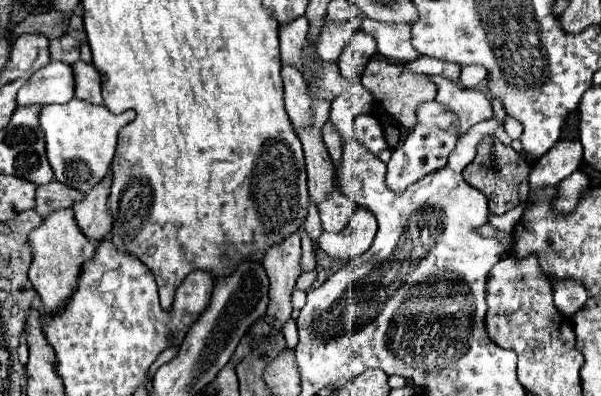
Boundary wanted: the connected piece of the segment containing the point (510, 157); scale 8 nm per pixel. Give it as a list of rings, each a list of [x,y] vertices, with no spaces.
[[[488,137],[488,139],[480,141],[474,161],[464,169],[464,179],[468,185],[476,187],[478,191],[482,191],[486,195],[490,213],[502,215],[518,205],[518,201],[520,201],[518,187],[528,177],[528,173],[530,173],[530,165],[524,161],[524,157],[520,153],[516,153],[510,145],[500,143],[496,137]]]

